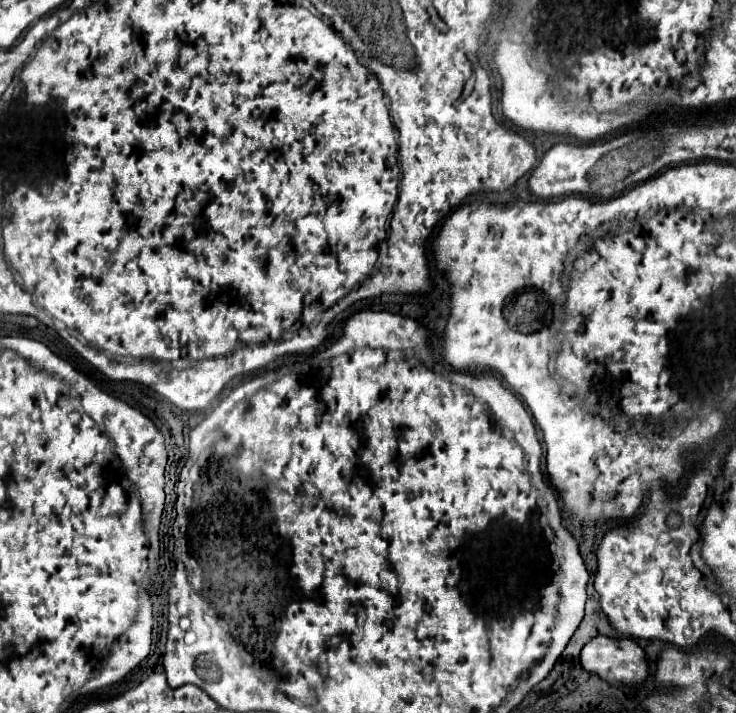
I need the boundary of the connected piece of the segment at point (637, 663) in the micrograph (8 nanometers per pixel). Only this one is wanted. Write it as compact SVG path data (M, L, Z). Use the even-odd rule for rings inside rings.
M594 637L590 643L584 645L580 655L582 667L600 675L610 685L624 685L624 687L638 687L648 679L648 659L644 649L634 639L610 639L610 637Z

